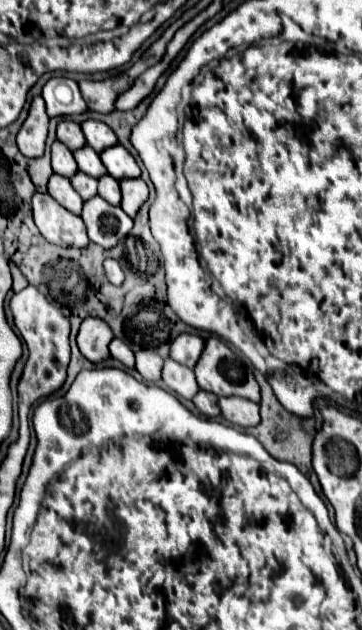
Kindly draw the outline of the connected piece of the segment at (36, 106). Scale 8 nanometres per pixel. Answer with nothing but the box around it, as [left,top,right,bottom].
[17,95,49,157]

